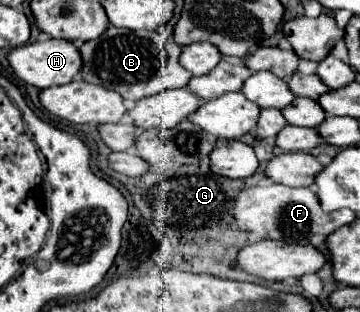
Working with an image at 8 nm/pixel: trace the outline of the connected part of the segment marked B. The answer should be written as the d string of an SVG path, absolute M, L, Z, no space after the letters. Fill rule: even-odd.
M109 27L99 39L83 43L79 51L83 57L81 77L89 83L103 85L119 93L127 101L139 101L165 89L185 87L193 77L179 63L181 47L173 39L167 39L163 47L157 47L157 31L131 31Z

